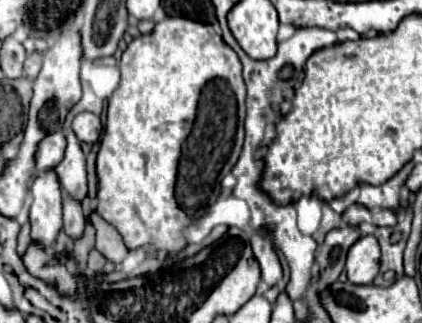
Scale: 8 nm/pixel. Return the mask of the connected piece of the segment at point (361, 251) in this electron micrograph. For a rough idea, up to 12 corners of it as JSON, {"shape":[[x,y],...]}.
{"shape":[[360,236],[348,250],[352,284],[372,284],[380,270],[378,240]]}

